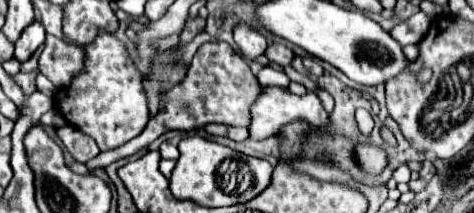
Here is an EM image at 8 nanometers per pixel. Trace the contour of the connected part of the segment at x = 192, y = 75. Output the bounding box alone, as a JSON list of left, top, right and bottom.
[90,41,262,169]

